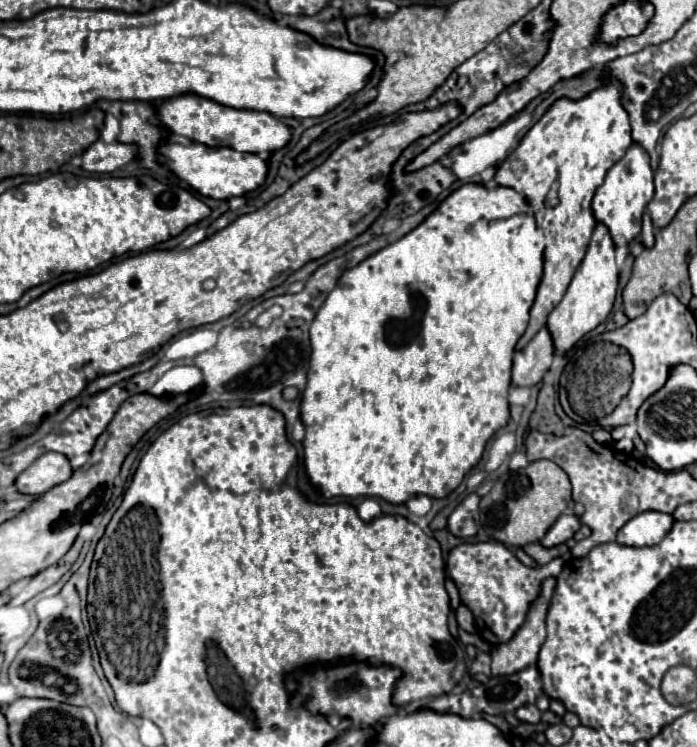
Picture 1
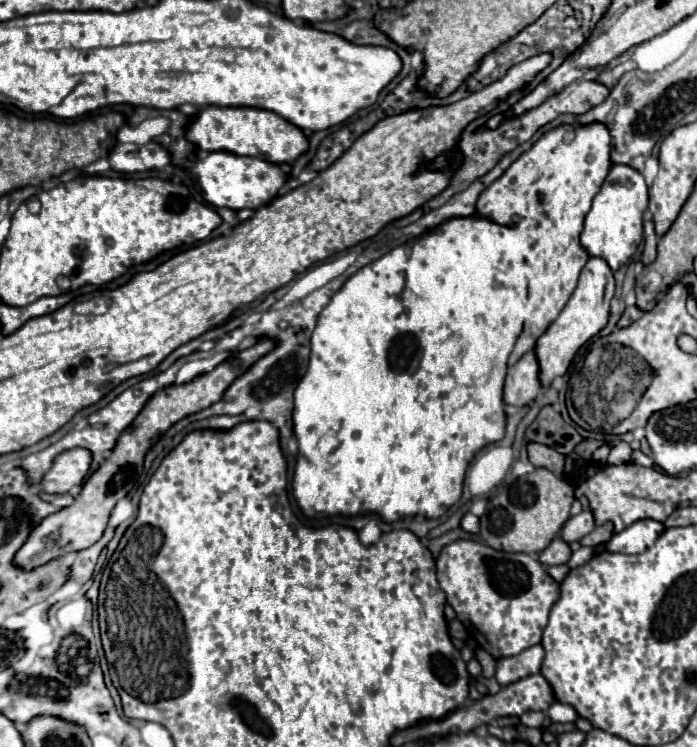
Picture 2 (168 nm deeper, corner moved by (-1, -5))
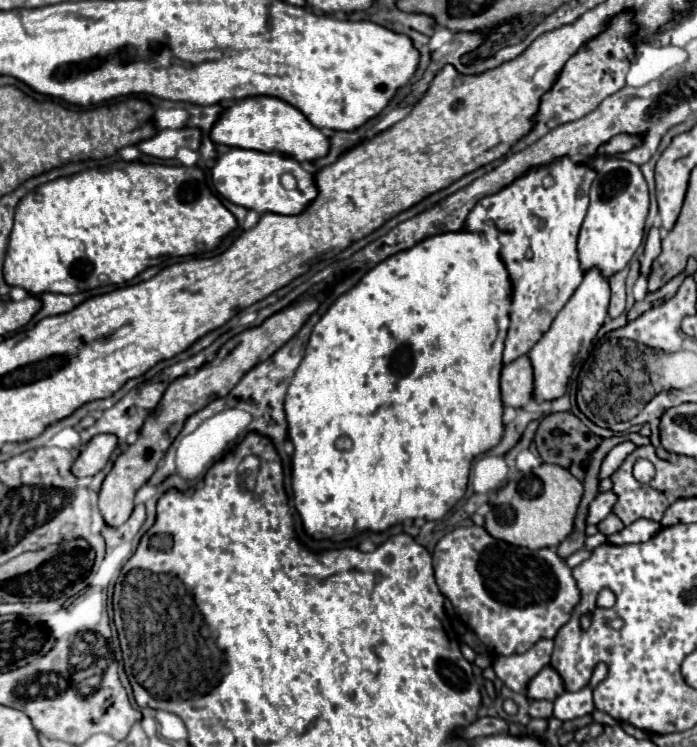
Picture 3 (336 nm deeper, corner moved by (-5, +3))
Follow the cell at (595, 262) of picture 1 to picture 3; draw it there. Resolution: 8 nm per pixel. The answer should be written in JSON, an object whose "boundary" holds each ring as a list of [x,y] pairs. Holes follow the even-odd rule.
{"boundary":[[[596,268],[588,270],[584,274],[582,284],[576,288],[572,298],[566,302],[566,306],[554,318],[550,330],[528,352],[528,358],[530,358],[532,368],[534,368],[534,394],[532,394],[532,398],[538,404],[564,396],[570,374],[574,370],[574,362],[582,360],[582,356],[588,354],[594,336],[598,334],[600,326],[606,320],[608,302],[610,302],[608,280],[602,278]]]}

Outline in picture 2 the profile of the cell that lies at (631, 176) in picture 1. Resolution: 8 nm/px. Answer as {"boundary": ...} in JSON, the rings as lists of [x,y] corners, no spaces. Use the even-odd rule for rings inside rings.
{"boundary":[[[614,164],[592,200],[592,208],[586,214],[584,230],[580,236],[582,246],[590,256],[600,256],[612,270],[626,264],[642,242],[642,216],[648,208],[648,186],[640,172],[626,164]]]}

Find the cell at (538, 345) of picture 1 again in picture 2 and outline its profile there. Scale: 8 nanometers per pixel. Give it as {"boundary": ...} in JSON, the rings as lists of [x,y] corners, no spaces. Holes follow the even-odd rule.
{"boundary":[[[530,350],[514,366],[508,368],[504,384],[504,402],[514,406],[526,406],[538,396],[540,390],[540,364],[536,352]]]}

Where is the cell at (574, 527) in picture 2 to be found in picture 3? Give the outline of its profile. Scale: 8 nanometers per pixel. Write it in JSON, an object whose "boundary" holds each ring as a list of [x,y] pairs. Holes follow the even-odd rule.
{"boundary":[[[612,490],[602,492],[598,498],[594,498],[594,502],[590,504],[590,510],[588,510],[588,524],[602,522],[612,512],[616,500],[618,498],[616,498],[616,494]]]}

